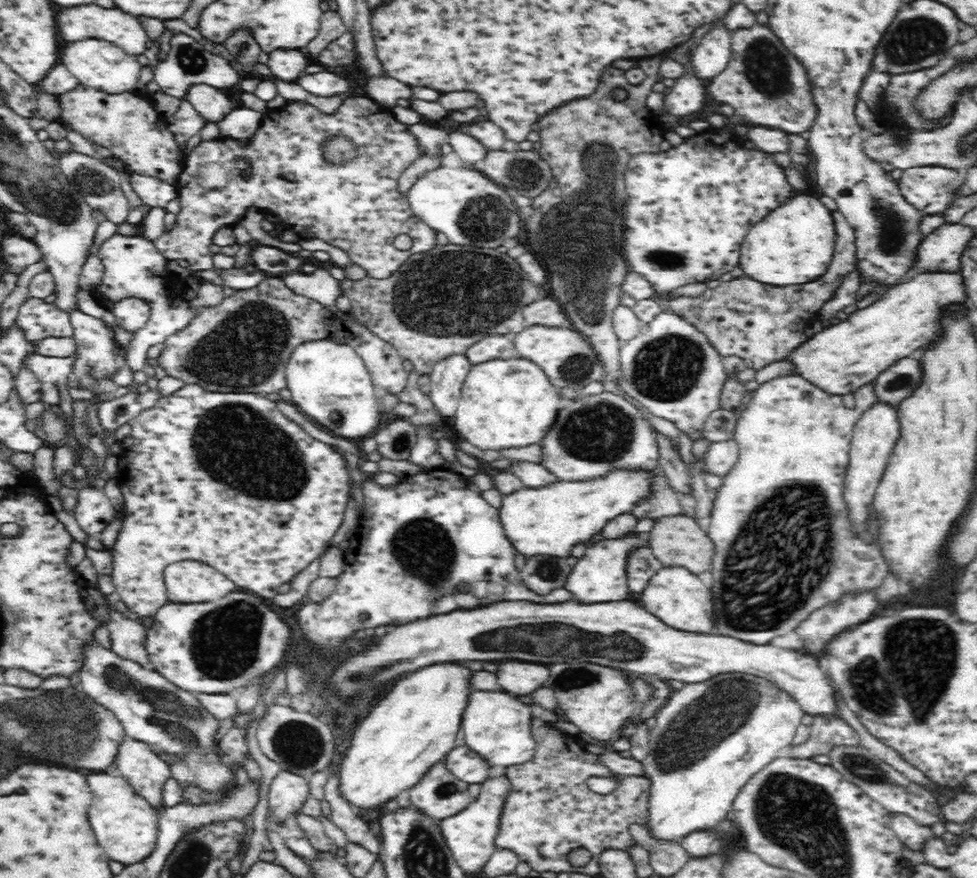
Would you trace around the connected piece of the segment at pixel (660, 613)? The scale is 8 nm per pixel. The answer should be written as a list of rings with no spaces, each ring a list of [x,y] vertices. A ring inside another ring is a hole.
[[[662,566],[650,578],[640,594],[640,602],[650,614],[676,628],[692,633],[714,634],[714,602],[710,588],[685,566]]]

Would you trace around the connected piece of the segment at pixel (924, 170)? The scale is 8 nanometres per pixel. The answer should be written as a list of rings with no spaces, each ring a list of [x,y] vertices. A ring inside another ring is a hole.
[[[921,166],[903,170],[898,182],[900,195],[906,203],[914,205],[916,210],[924,210],[927,215],[944,212],[954,200],[954,190],[960,186],[961,177],[956,169],[941,166]]]

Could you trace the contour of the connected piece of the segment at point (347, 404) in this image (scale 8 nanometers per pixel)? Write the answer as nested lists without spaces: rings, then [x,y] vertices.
[[[328,336],[318,340],[302,342],[290,355],[288,364],[285,366],[285,377],[287,388],[292,395],[291,402],[302,412],[312,416],[316,422],[324,424],[336,436],[358,438],[358,436],[366,436],[369,432],[381,426],[379,423],[382,410],[378,391],[372,386],[364,361],[346,343],[340,344]]]

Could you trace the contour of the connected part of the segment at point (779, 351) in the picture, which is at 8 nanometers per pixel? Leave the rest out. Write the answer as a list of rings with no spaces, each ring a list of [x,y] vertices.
[[[834,214],[836,218],[836,254],[828,272],[820,278],[826,284],[798,284],[798,286],[766,286],[762,282],[752,280],[750,276],[736,278],[730,282],[710,284],[701,296],[692,298],[670,298],[659,300],[661,308],[667,306],[674,314],[684,317],[688,322],[700,328],[708,335],[713,345],[723,356],[738,356],[748,368],[762,370],[764,366],[786,358],[790,350],[798,348],[804,342],[804,330],[808,320],[818,316],[818,310],[836,294],[840,282],[852,270],[858,268],[856,258],[856,236],[850,224],[842,214]]]

